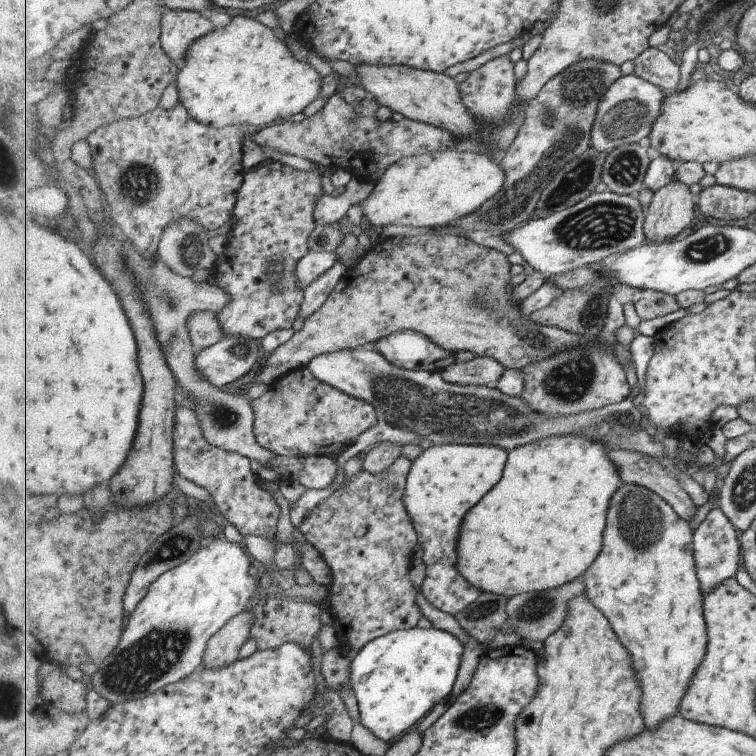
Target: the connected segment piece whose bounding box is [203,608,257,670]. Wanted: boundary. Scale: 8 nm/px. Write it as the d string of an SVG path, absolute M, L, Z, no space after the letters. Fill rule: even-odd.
M250 608L235 616L210 640L205 658L203 658L203 668L221 670L235 664L241 654L241 648L251 637L251 628L254 628L255 622L257 622L255 612Z

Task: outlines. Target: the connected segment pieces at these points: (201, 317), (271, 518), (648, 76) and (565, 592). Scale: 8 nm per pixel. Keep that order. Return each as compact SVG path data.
M213 310L193 314L187 322L187 328L189 328L189 336L199 352L221 342L226 337L221 322L217 320L217 313Z
M190 405L175 408L175 426L173 426L173 460L175 471L186 480L208 491L220 516L231 523L240 534L262 536L273 543L277 536L277 524L281 518L281 506L271 492L261 488L260 480L251 471L251 462L247 456L229 452L207 442L200 429L199 418Z
M649 48L633 64L634 73L645 81L667 90L679 86L679 80L681 80L679 62L662 50Z
M582 578L550 591L523 593L510 597L510 602L507 602L507 616L510 618L507 618L506 626L511 626L519 634L521 637L519 644L523 646L526 646L524 639L528 642L543 643L548 636L563 626L565 618L569 616L571 600L581 594L586 594L586 586Z

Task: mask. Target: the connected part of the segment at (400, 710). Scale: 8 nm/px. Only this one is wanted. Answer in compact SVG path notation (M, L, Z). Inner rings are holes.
M439 628L390 632L367 643L351 662L351 684L360 723L376 738L392 744L452 695L466 647Z

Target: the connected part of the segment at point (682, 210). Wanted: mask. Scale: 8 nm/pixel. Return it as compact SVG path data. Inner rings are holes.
M675 179L664 188L654 193L652 202L647 208L645 232L646 243L665 243L664 240L681 234L687 226L691 225L693 212L697 205L696 198L691 194L689 186Z

